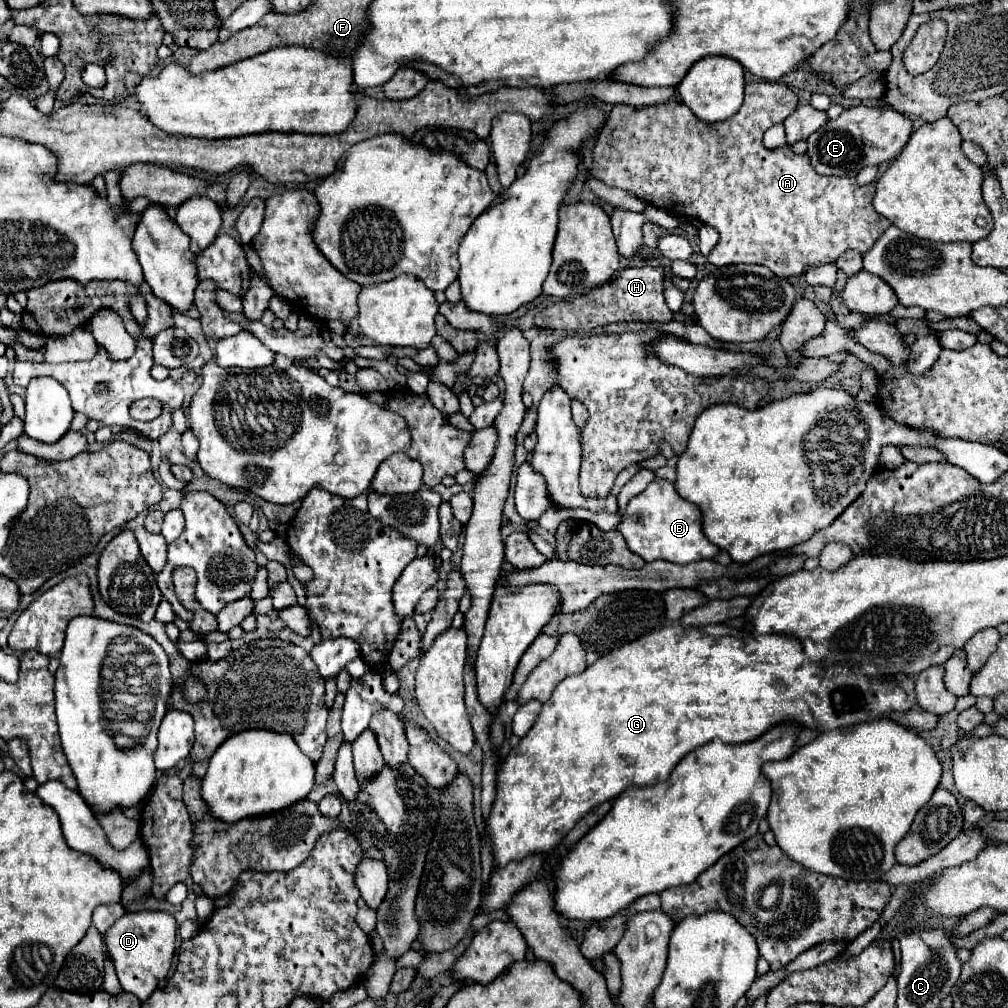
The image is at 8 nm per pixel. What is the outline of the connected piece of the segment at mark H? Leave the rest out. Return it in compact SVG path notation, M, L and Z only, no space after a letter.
M655 257L643 259L643 267L627 265L613 281L591 289L587 295L573 301L557 301L541 309L535 317L535 327L551 327L567 333L591 333L595 327L627 321L671 321L673 313L663 297L663 265Z

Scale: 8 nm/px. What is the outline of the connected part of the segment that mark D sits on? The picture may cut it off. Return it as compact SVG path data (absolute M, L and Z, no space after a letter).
M135 911L125 913L109 931L105 933L105 949L113 961L115 973L121 981L123 991L137 995L145 1001L163 981L173 965L177 941L177 925L171 913L165 911Z

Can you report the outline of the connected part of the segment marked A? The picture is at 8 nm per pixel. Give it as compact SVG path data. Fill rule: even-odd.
M771 81L747 83L741 109L721 123L701 123L681 101L667 101L641 109L615 105L595 141L591 175L679 219L695 217L715 227L721 233L721 241L707 259L717 267L735 263L765 265L777 277L793 277L805 273L811 265L835 263L845 251L867 253L877 237L891 225L885 217L877 215L871 205L877 183L871 181L861 187L855 177L821 177L813 171L807 155L797 155L791 147L763 147L763 133L783 123L795 107L797 95L783 83Z

